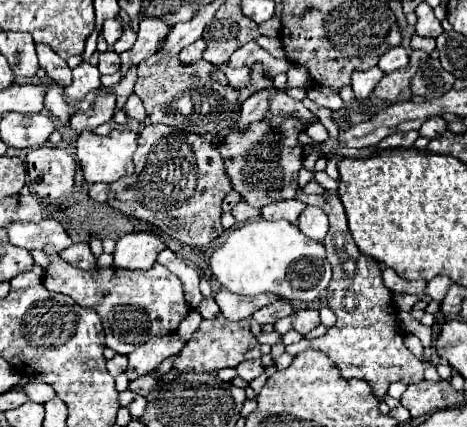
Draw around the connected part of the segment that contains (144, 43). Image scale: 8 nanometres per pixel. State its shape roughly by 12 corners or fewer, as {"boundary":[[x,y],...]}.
{"boundary":[[142,20],[134,46],[120,54],[122,76],[156,52],[170,28]]}

